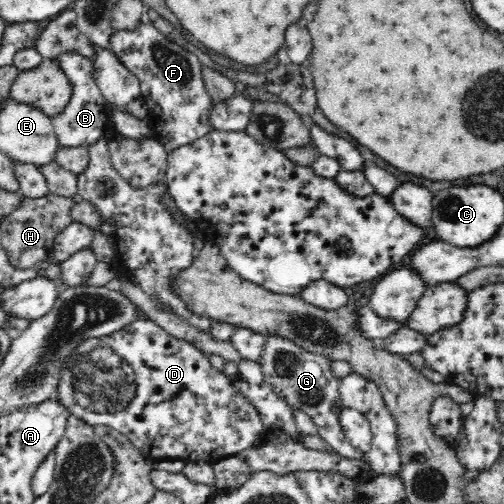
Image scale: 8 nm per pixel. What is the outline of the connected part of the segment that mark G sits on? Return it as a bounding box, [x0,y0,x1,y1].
[258,334,365,460]

